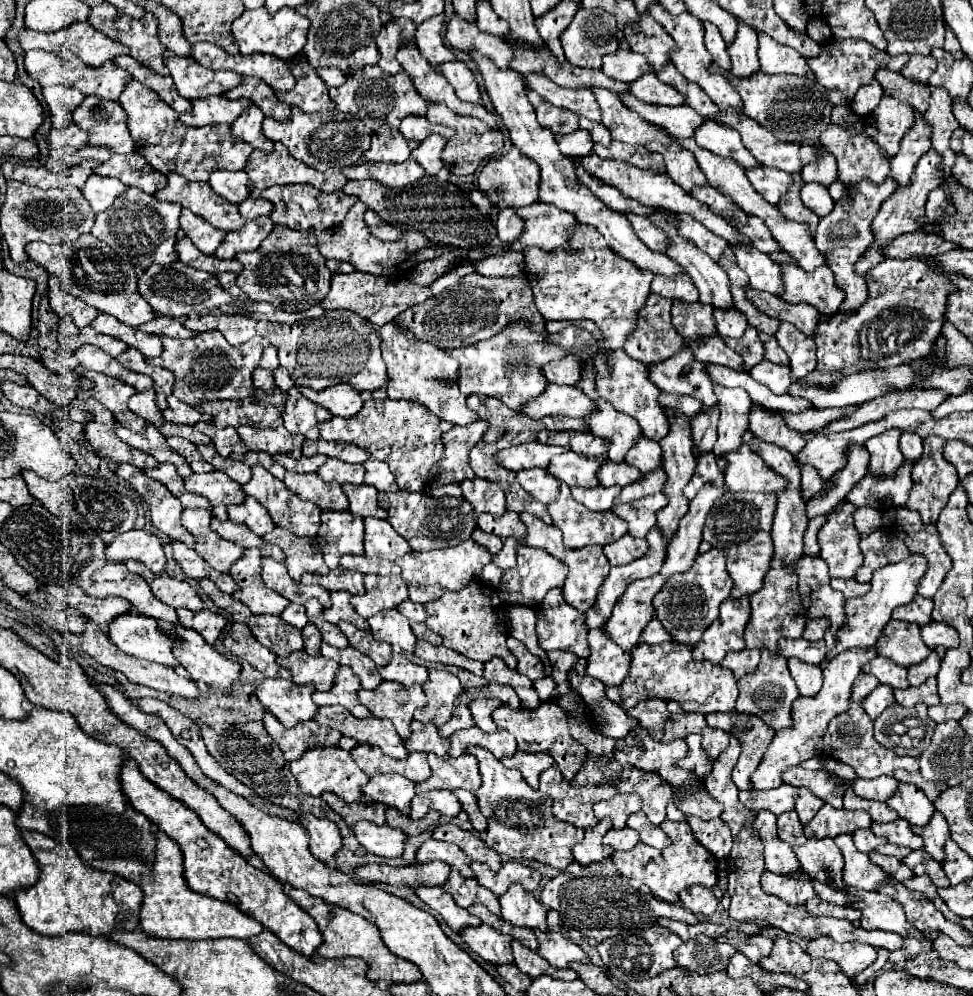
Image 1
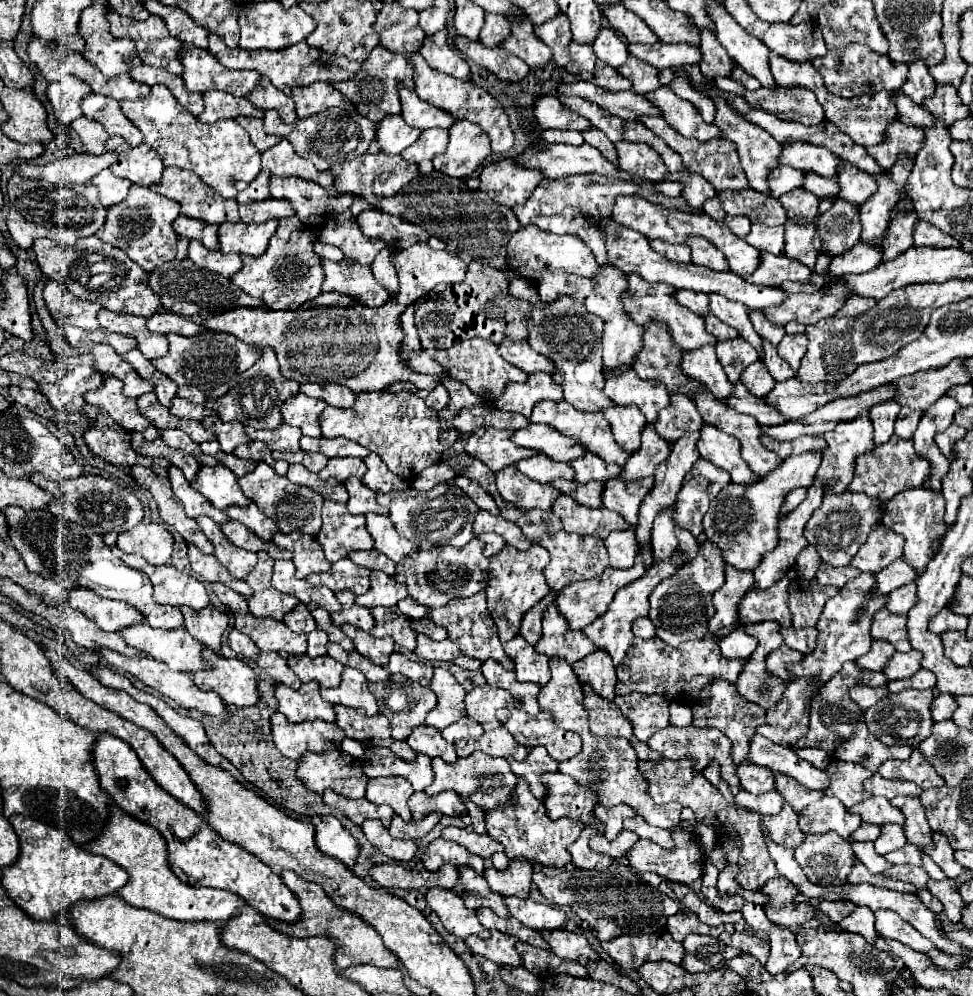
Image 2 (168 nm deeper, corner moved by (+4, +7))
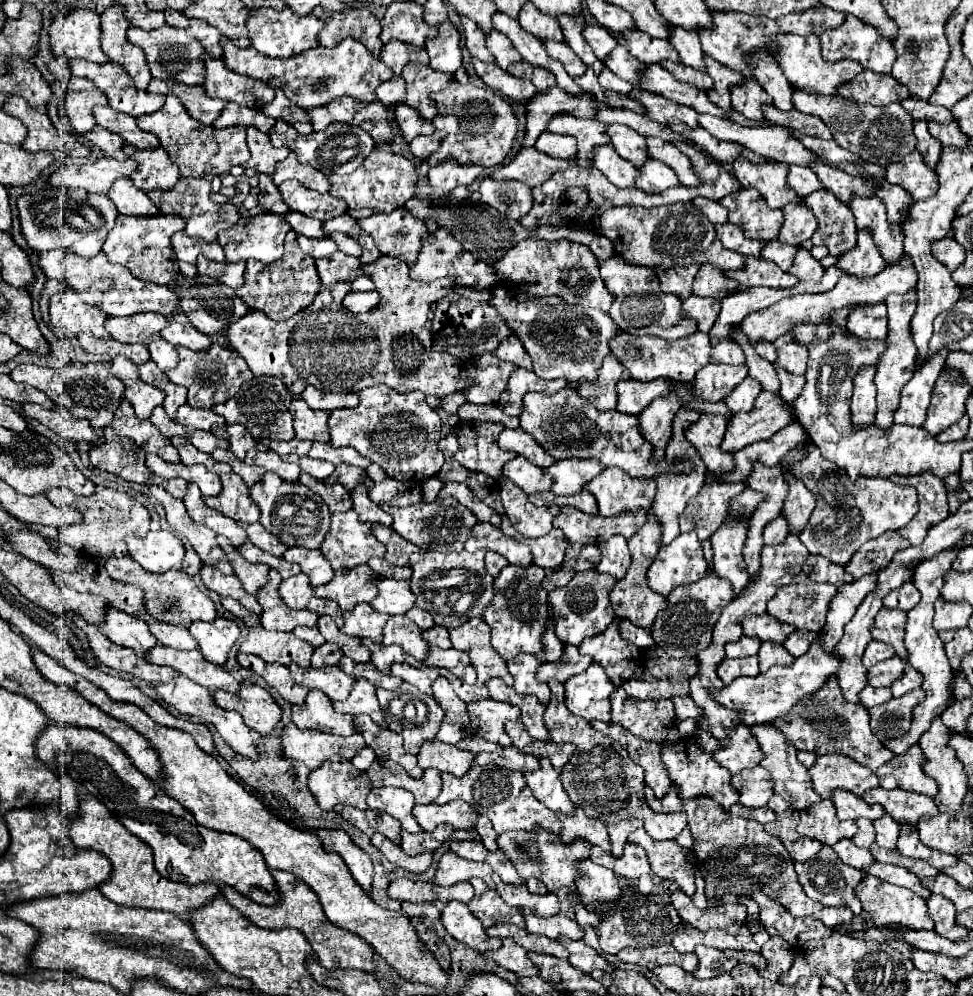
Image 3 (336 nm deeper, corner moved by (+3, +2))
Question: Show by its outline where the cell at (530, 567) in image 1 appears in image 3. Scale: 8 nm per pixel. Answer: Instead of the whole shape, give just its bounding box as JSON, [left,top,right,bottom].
[483,566,549,662]

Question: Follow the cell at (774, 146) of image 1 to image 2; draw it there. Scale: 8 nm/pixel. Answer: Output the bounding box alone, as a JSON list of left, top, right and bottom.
[778,141,840,177]

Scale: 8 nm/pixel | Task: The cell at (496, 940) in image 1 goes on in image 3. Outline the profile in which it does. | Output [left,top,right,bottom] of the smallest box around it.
[485,938,539,978]

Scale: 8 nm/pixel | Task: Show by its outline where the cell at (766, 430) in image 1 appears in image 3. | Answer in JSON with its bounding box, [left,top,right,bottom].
[795,444,917,566]

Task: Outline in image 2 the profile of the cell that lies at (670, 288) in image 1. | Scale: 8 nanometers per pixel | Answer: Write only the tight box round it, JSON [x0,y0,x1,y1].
[674,289,708,315]

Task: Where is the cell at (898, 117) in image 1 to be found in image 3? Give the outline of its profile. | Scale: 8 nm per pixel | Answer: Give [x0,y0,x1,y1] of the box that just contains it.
[885,152,937,202]

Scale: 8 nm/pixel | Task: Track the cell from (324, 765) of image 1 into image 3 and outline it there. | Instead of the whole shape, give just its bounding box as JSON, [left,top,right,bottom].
[309,762,373,810]

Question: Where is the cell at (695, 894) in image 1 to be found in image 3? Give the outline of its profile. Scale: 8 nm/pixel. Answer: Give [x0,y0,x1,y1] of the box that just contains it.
[671,890,747,936]

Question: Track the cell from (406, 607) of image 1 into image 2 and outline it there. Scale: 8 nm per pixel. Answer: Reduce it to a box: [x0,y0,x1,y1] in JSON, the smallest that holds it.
[398,597,428,619]

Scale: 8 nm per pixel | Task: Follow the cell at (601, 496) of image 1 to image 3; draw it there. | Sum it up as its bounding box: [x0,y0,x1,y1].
[529,490,597,514]

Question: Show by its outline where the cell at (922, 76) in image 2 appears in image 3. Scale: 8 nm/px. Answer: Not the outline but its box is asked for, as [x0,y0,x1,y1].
[901,98,953,122]

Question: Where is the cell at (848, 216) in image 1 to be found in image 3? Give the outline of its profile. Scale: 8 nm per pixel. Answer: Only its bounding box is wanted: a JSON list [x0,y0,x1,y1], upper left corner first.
[847,304,887,340]

